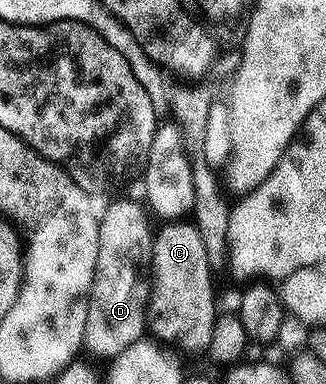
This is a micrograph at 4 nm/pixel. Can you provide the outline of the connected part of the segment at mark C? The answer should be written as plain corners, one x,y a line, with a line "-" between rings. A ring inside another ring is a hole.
165,222
160,226
153,237
148,331
154,341
165,346
174,344
181,352
208,353
219,307
213,301
215,272
207,262
203,238
199,238
199,230
191,222

